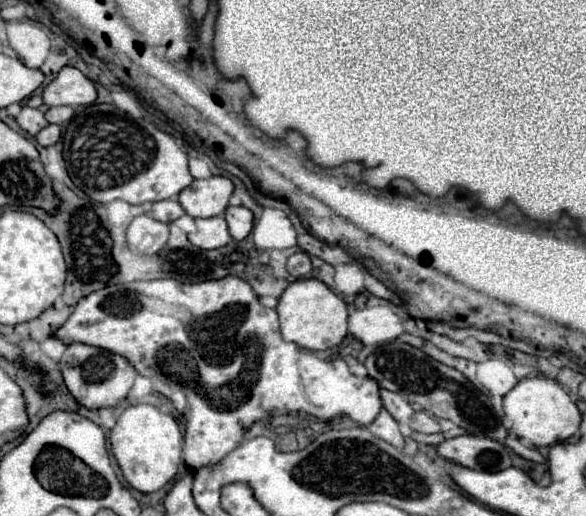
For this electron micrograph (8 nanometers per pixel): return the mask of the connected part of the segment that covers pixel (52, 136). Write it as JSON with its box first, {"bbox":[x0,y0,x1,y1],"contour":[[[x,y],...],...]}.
{"bbox":[36,125,60,147],"contour":[[[48,125],[46,129],[42,129],[42,131],[36,135],[36,141],[38,141],[42,147],[50,147],[50,145],[54,145],[58,139],[60,139],[60,127],[58,127],[58,125]]]}

